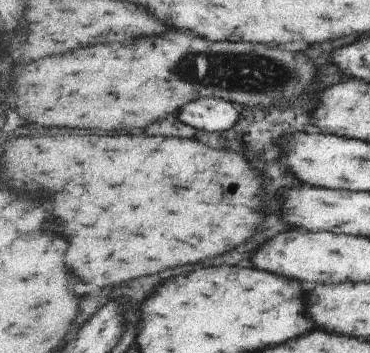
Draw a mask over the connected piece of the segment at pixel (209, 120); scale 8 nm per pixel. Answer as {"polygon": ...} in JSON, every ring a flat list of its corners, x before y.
{"polygon":[[201,97,191,101,191,105,185,105,179,113,179,119,197,129,229,131,238,123,239,111,231,101]]}

